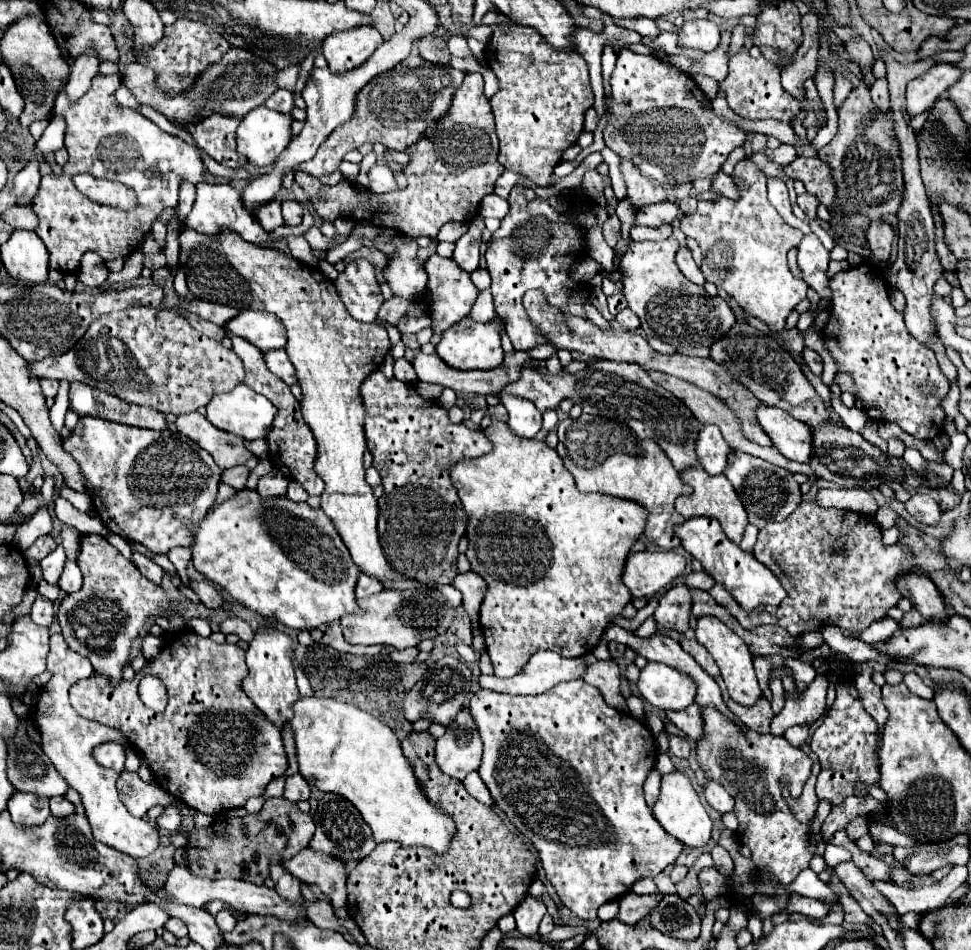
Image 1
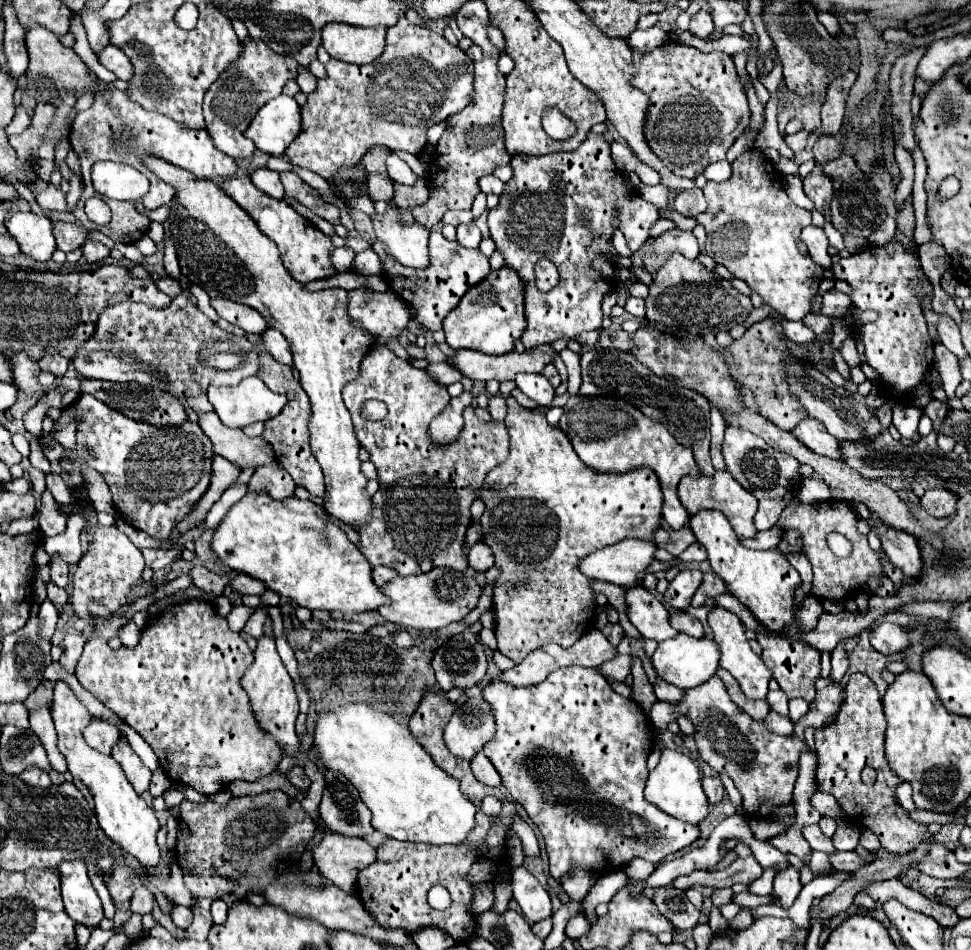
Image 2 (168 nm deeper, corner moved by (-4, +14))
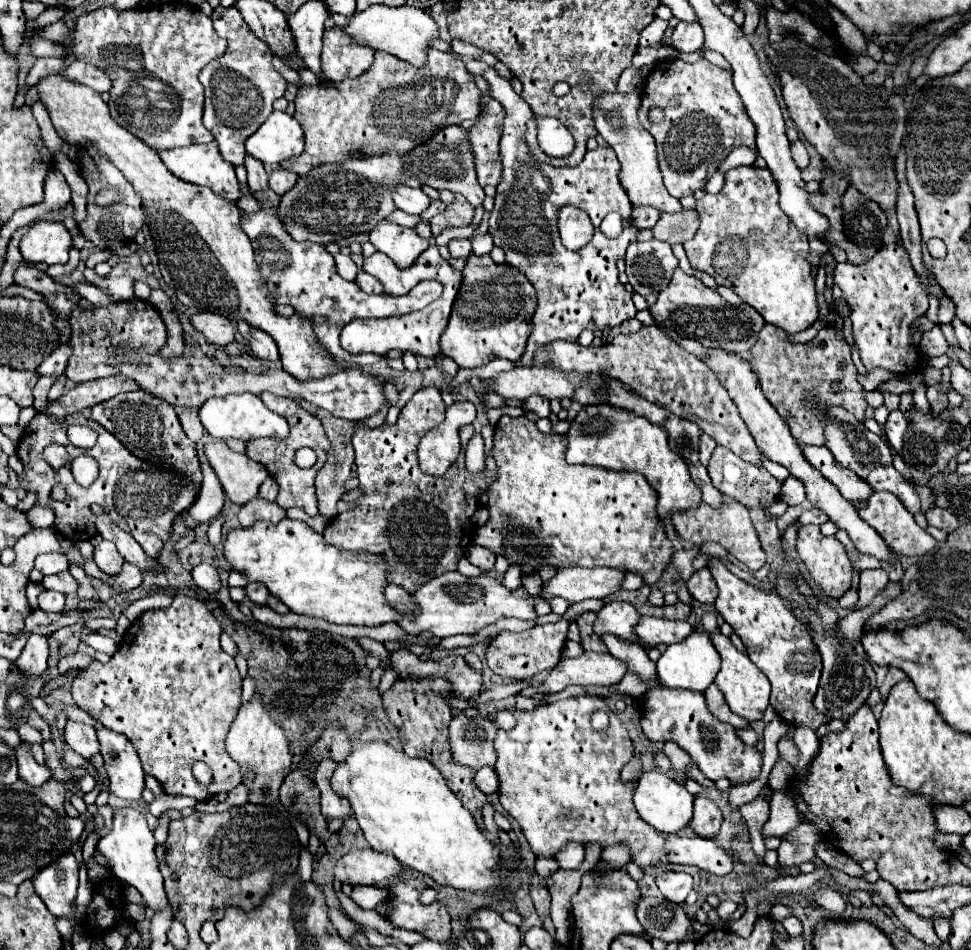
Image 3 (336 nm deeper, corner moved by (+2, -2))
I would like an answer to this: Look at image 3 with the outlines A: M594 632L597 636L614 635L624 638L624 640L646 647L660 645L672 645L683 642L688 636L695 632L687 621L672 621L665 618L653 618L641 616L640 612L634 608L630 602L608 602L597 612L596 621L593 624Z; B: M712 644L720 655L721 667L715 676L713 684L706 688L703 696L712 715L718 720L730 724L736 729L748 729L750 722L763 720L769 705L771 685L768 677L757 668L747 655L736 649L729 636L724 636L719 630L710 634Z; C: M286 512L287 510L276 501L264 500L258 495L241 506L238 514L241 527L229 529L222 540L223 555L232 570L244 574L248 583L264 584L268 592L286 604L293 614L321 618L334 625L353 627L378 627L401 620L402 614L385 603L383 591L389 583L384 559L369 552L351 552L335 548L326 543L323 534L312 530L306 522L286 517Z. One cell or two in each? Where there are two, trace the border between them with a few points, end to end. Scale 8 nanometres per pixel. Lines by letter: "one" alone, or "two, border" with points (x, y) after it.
A: two, border (641, 616), (635, 625), (634, 631), (643, 645)
B: two, border (713, 682), (729, 708), (749, 722)
C: two, border (285, 517), (277, 522), (264, 519), (256, 520), (245, 527), (241, 527)

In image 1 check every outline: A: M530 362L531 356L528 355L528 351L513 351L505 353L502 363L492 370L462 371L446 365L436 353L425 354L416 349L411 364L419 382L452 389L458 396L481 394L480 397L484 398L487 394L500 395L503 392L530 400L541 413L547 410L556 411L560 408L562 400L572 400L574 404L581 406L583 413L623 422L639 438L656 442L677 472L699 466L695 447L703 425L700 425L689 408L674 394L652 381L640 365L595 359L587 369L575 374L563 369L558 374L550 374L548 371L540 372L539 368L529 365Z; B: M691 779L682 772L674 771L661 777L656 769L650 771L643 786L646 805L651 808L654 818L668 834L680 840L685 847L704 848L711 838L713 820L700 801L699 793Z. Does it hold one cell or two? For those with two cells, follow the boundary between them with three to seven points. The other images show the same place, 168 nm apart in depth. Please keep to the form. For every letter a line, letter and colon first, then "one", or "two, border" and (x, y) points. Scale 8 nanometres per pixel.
A: two, border (528, 364), (520, 370), (519, 376), (511, 381), (502, 391)
B: two, border (661, 777), (659, 793), (653, 808)

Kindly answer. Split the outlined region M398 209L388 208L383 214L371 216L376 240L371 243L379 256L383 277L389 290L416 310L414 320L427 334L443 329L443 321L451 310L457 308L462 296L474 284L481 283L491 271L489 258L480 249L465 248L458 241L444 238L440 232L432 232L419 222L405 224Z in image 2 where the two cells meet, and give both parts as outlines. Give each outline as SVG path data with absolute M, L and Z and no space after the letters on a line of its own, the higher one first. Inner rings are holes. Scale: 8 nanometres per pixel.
M388 208L383 214L371 216L375 236L399 264L412 269L429 264L429 237L431 231L419 222L405 224L398 209Z
M432 232L429 237L429 264L426 268L412 269L399 264L389 255L383 242L376 239L371 243L375 255L379 256L383 277L388 282L389 290L406 304L416 310L414 320L420 324L422 331L427 334L443 329L443 321L451 310L457 308L462 296L474 284L481 283L491 271L489 258L483 256L480 249L465 248L458 241L444 238L440 232Z

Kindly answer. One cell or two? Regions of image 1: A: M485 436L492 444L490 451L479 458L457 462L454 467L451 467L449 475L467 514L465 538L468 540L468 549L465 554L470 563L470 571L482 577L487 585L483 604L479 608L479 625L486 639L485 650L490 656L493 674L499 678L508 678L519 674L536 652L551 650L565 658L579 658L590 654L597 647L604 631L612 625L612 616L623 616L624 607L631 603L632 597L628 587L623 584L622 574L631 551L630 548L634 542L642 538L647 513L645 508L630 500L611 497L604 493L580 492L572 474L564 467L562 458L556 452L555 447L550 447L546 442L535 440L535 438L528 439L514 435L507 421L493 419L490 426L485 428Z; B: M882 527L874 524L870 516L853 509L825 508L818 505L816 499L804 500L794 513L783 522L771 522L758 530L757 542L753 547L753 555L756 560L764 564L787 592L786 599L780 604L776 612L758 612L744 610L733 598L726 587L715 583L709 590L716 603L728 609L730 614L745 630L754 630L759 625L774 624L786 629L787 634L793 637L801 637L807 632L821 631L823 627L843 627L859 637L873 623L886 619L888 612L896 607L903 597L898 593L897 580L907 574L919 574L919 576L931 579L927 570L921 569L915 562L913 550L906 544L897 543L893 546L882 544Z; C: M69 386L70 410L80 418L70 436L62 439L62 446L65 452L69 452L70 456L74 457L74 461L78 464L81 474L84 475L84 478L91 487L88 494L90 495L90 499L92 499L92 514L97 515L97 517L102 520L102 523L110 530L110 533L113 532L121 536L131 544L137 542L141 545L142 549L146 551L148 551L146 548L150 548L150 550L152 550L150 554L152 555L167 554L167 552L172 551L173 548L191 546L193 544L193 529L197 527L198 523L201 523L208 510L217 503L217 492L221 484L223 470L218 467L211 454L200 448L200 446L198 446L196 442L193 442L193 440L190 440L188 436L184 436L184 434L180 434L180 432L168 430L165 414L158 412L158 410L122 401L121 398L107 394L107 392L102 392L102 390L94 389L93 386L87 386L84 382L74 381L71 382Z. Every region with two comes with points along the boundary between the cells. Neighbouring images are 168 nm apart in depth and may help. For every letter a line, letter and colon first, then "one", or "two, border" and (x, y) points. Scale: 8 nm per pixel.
A: one
B: one
C: two, border (80, 417), (91, 415), (137, 427), (148, 427), (156, 430), (166, 429)

